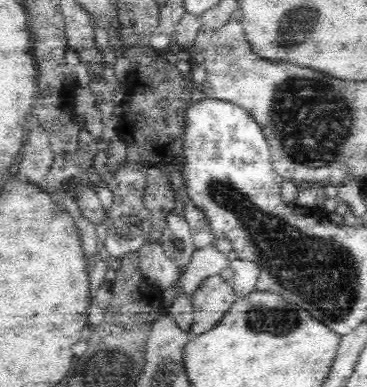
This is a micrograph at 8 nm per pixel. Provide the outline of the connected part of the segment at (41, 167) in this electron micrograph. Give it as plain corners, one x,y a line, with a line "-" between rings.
40,126
32,128
21,150
22,163
18,173
26,182
41,182
53,164
54,153
51,151
48,135

